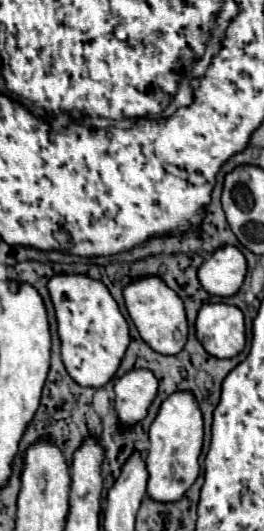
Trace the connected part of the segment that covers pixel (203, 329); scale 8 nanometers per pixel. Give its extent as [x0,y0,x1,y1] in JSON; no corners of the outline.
[196,303,246,357]

